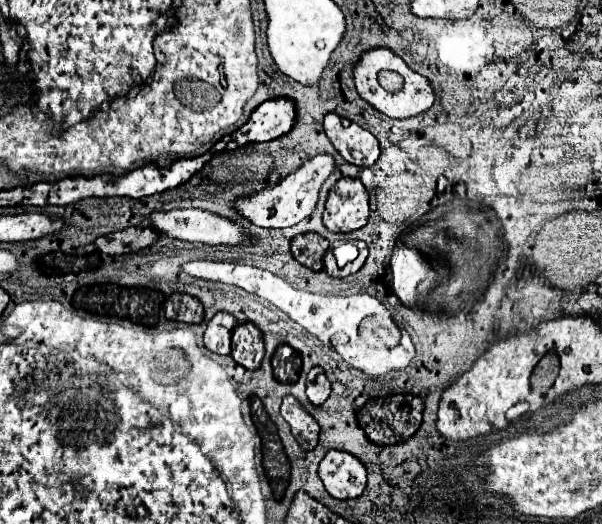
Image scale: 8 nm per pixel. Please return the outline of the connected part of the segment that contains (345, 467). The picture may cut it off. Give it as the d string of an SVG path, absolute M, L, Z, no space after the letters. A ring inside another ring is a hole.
M328 450L320 462L318 474L326 492L338 500L358 498L366 488L364 464L356 456L342 450Z

